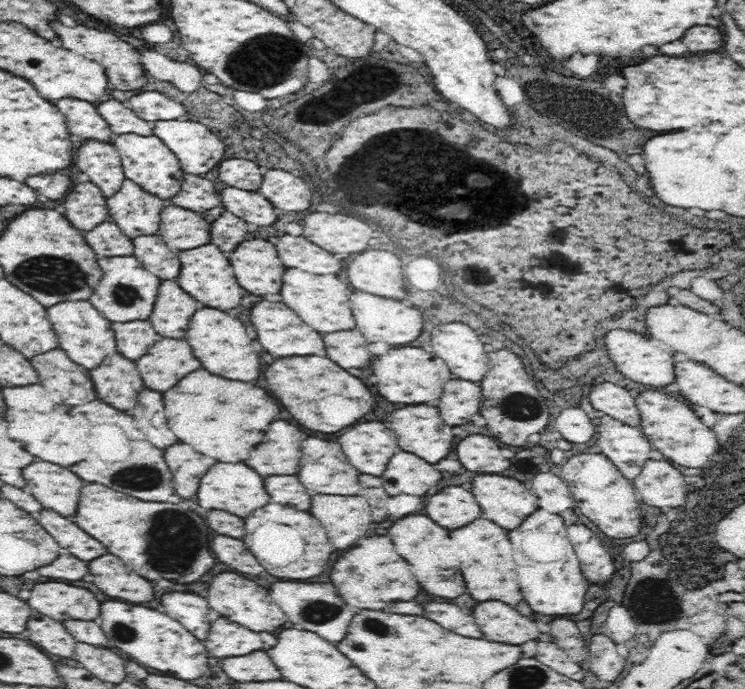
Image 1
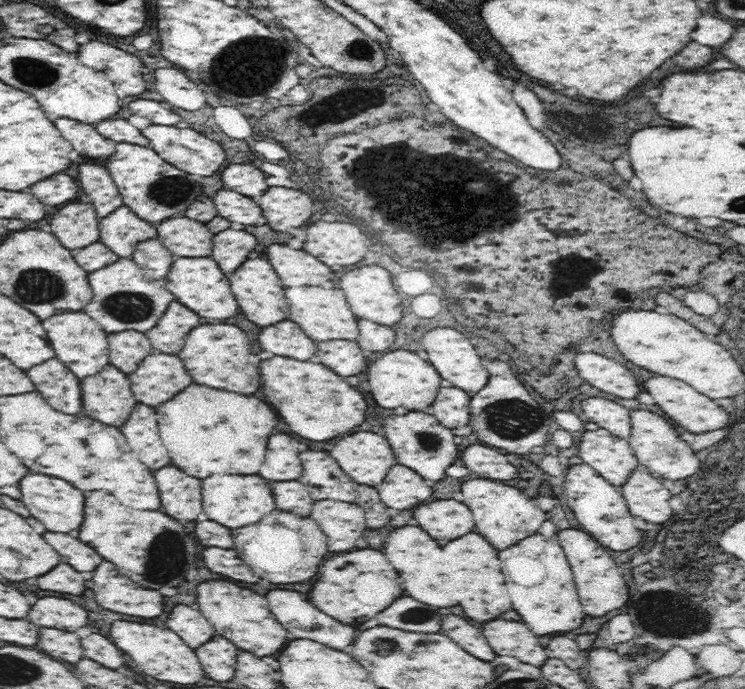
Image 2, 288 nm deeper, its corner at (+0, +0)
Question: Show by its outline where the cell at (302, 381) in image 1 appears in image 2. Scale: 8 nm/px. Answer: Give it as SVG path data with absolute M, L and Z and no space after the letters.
M274 356L260 362L260 376L266 400L276 408L288 428L306 440L324 442L348 434L366 420L364 396L322 364Z

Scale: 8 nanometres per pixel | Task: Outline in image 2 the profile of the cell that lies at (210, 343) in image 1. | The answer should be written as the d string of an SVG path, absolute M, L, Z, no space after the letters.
M202 324L188 332L186 346L178 356L182 358L186 372L196 384L238 394L254 394L256 390L260 390L262 378L258 374L258 366L252 366L250 362L250 348L250 340L240 328L232 324Z

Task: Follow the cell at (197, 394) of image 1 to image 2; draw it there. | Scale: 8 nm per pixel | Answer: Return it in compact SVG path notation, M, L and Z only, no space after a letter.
M190 384L172 400L156 408L160 436L170 452L172 464L194 478L212 474L258 474L270 434L278 426L278 416L268 404L254 396L214 390Z

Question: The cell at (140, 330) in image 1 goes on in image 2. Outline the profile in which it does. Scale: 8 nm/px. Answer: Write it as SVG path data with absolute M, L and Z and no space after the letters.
M126 330L122 334L108 334L110 348L110 364L130 374L138 368L138 364L154 352L154 346L146 338L146 334L138 334L136 330Z

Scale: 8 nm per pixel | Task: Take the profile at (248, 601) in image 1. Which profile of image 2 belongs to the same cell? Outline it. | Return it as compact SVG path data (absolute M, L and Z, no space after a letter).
M210 580L198 586L198 602L202 604L200 612L212 622L214 630L226 640L234 642L238 648L252 652L254 656L272 656L288 642L288 632L272 616L268 600L248 588L240 588L232 582Z

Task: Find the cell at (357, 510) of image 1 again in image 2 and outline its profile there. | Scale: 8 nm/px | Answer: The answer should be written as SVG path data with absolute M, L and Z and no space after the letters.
M320 500L314 502L312 508L312 518L318 522L320 530L328 536L328 550L332 552L346 552L356 546L356 540L362 538L366 530L366 516L364 508L356 504L346 504L346 502L334 502L334 500Z

